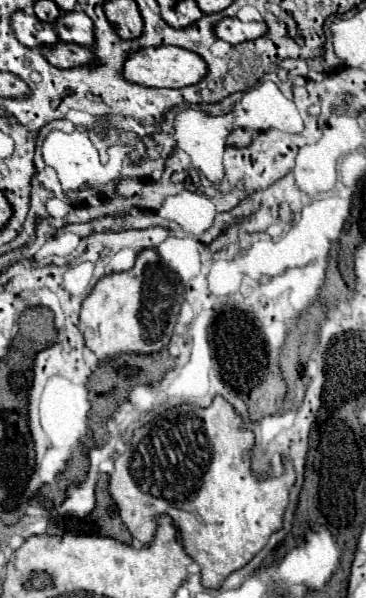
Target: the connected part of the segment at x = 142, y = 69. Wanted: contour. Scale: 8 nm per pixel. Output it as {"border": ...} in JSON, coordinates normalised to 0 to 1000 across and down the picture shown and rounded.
{"border":[[[443,75],[443,79],[404,79],[372,89],[355,89],[339,109],[339,129],[361,139],[393,142],[393,145],[454,145],[454,149],[492,149],[514,142],[536,142],[563,129],[568,112],[541,89],[475,79],[475,75]]]}

